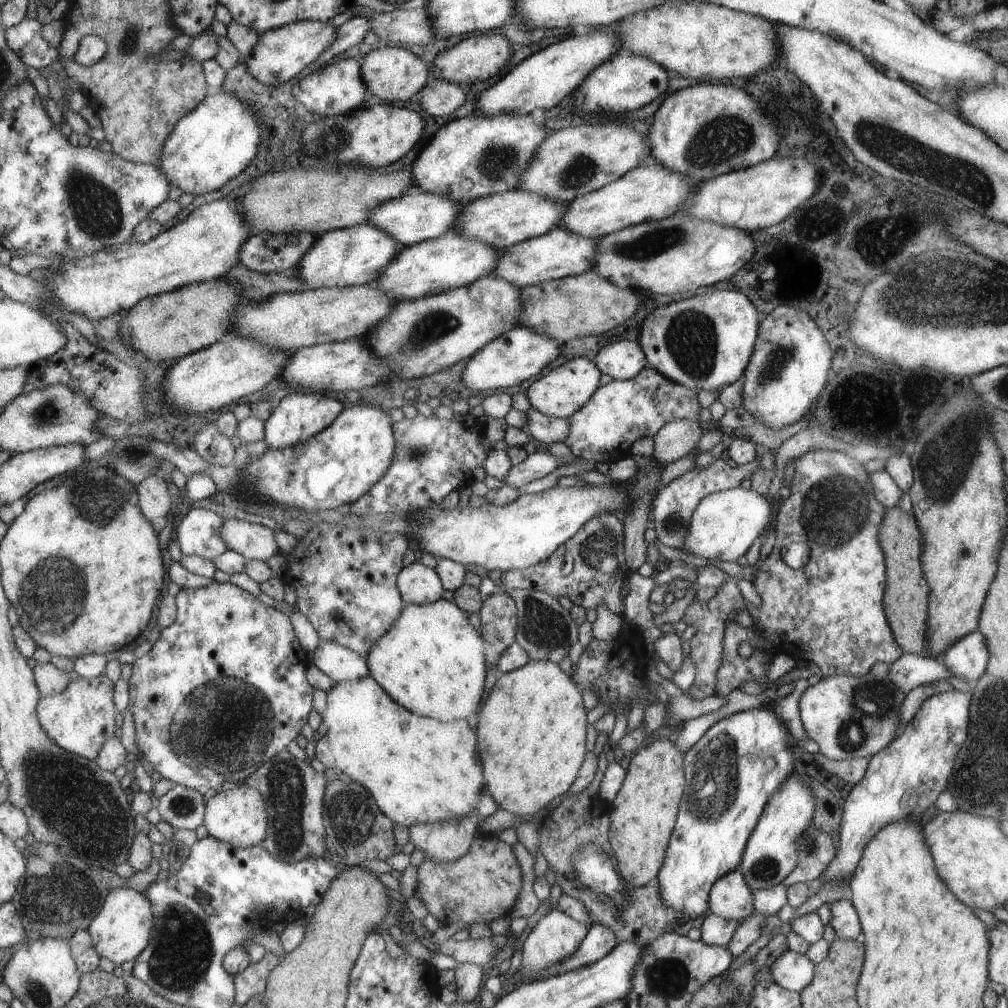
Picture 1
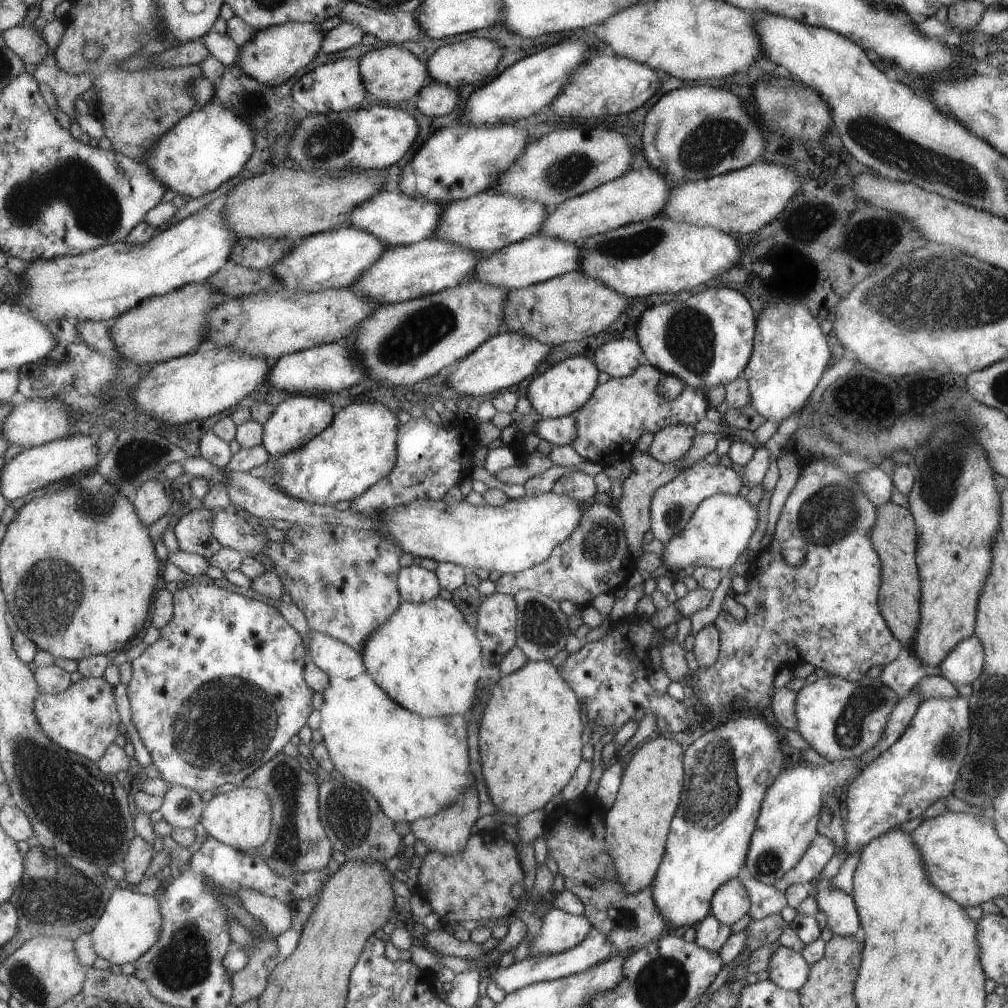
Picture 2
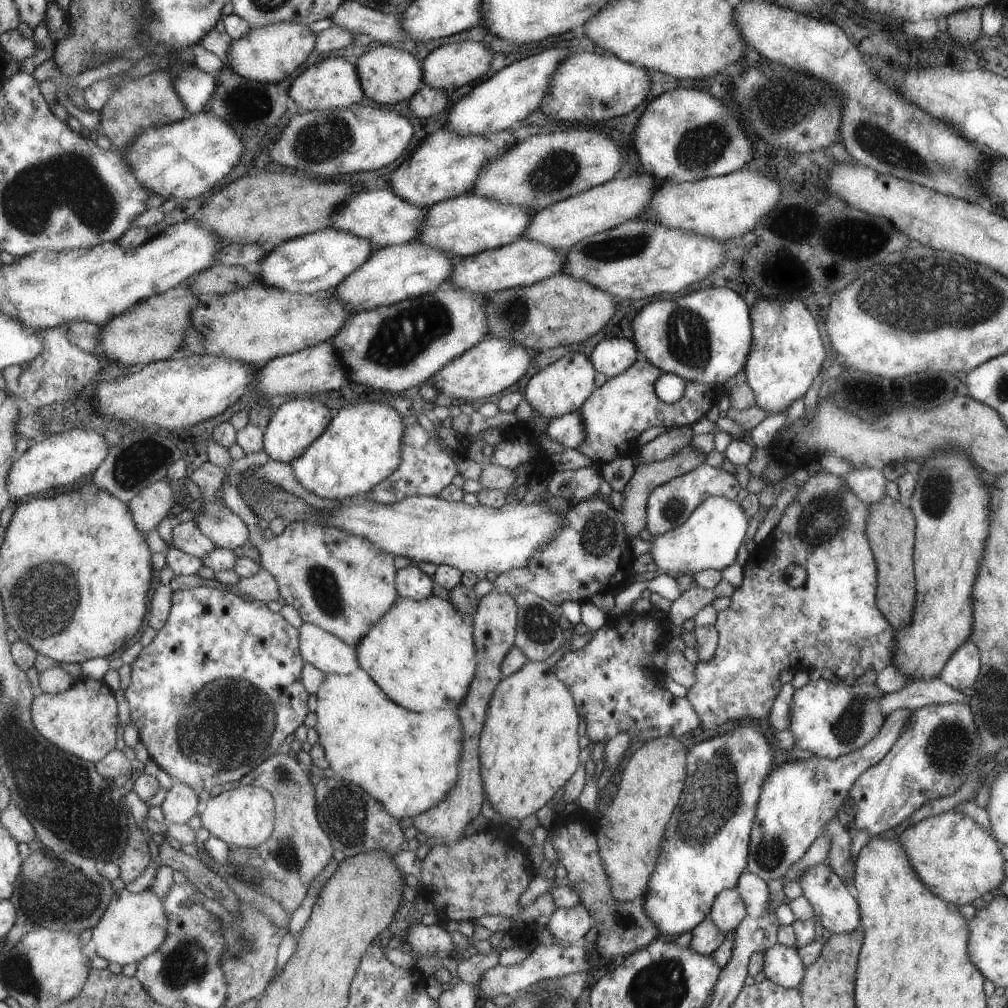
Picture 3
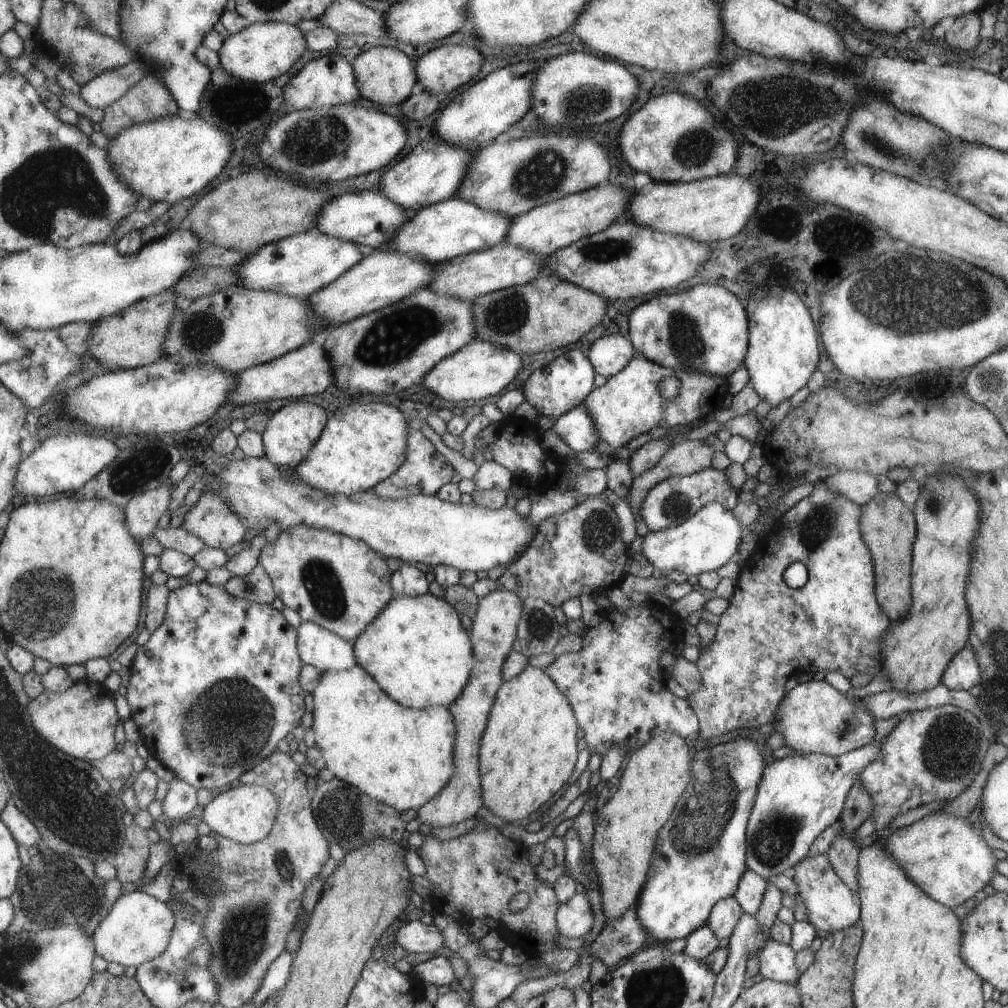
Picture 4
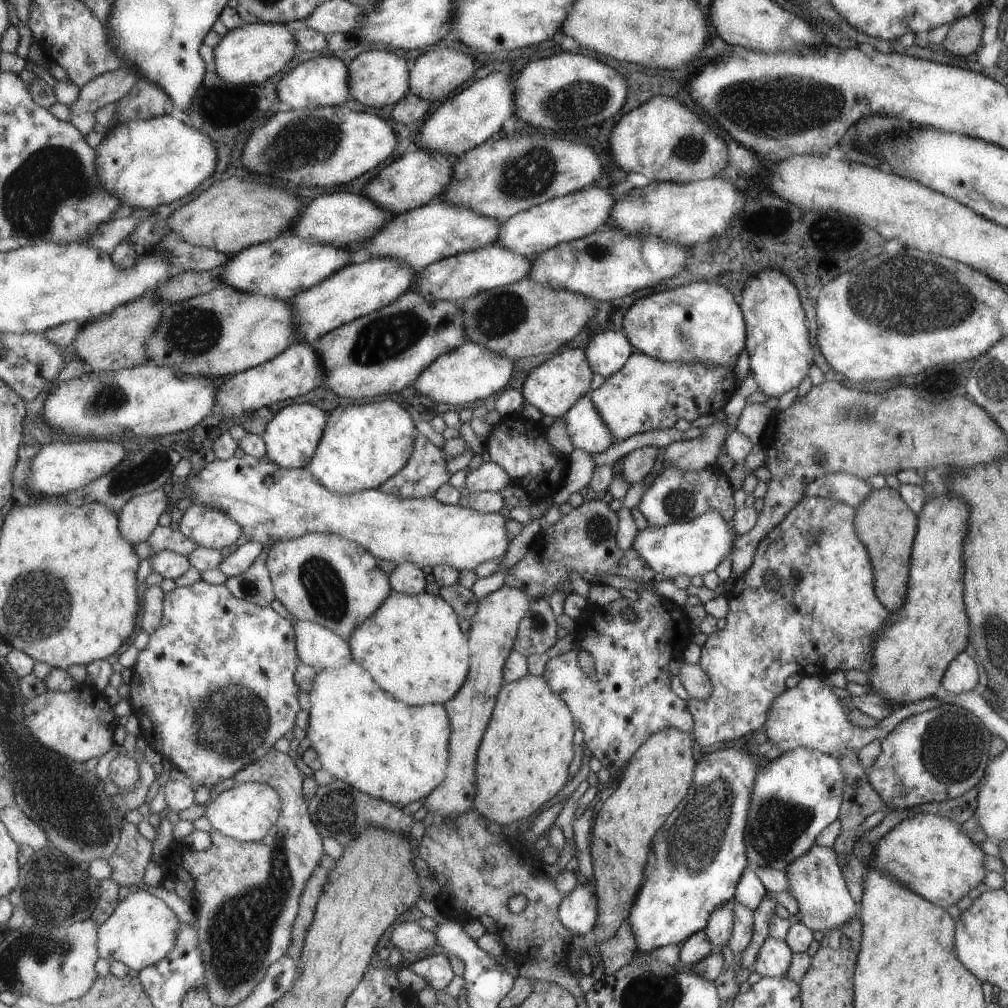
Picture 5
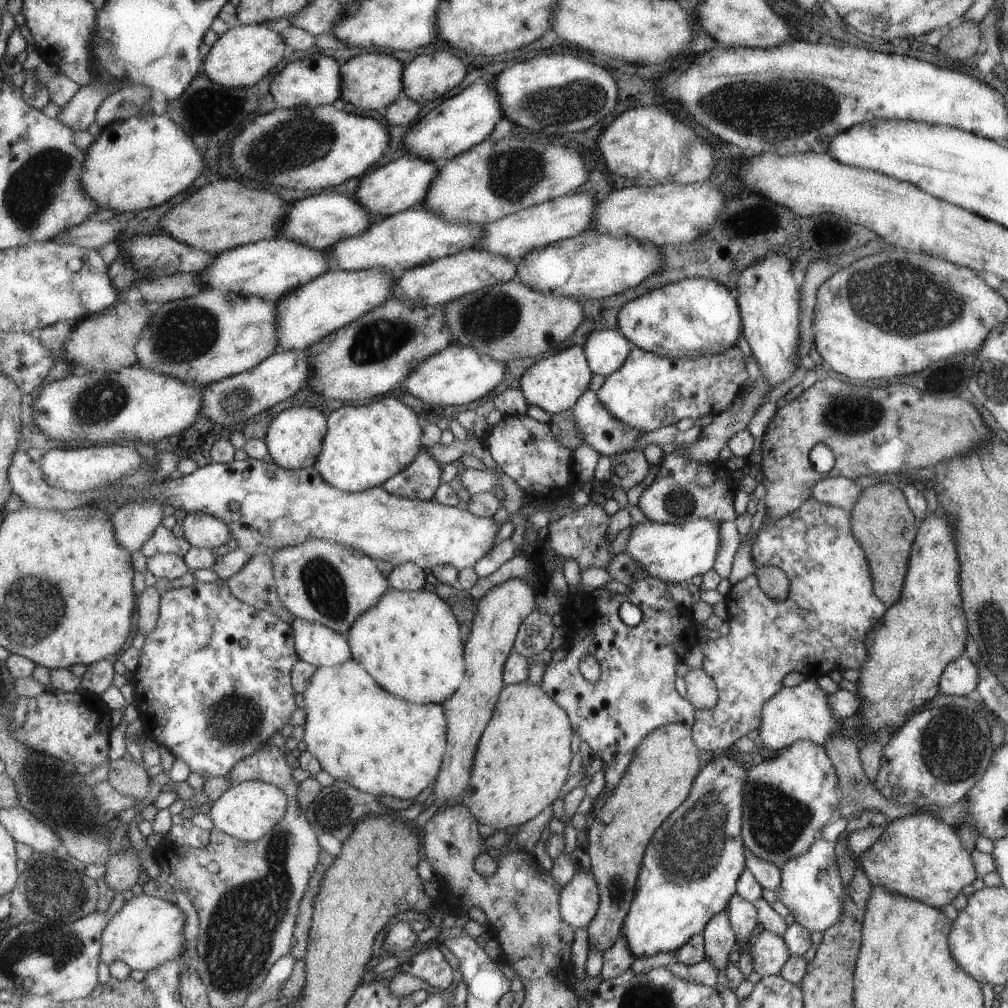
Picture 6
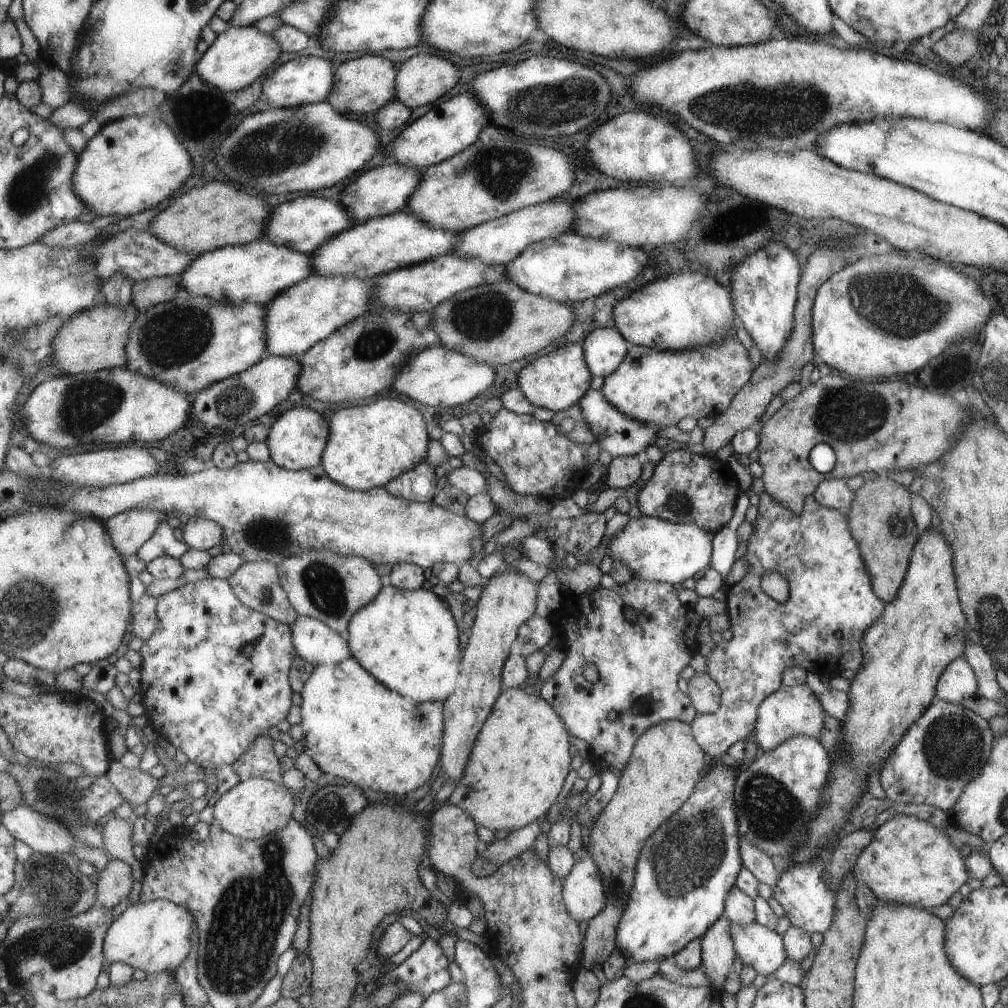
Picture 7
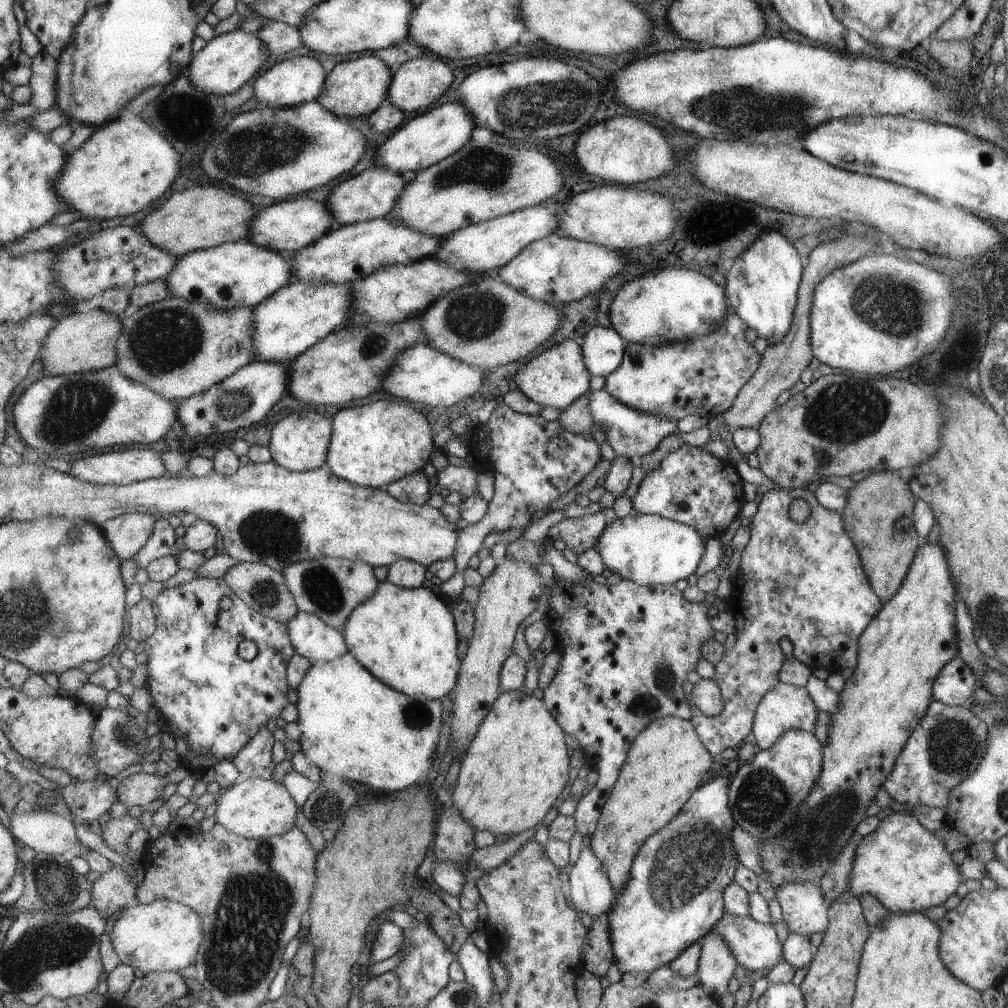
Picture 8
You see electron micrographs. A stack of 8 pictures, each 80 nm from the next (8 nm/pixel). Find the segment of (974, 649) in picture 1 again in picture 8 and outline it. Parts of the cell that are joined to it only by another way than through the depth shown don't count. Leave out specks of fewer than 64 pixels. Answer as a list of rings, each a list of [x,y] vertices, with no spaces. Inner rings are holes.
[[[955,655],[938,672],[934,680],[932,696],[935,701],[947,706],[961,707],[967,705],[976,688],[978,688],[976,676],[970,667],[958,655]]]

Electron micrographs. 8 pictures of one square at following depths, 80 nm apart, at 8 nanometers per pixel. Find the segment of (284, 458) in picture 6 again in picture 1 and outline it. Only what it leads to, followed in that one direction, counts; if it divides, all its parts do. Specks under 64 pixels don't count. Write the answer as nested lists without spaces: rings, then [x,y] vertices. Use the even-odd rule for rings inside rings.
[[[294,392],[286,396],[274,409],[270,420],[266,423],[265,442],[269,448],[283,449],[307,442],[312,436],[330,427],[345,410],[339,400],[333,400],[333,394],[315,393],[300,394]]]

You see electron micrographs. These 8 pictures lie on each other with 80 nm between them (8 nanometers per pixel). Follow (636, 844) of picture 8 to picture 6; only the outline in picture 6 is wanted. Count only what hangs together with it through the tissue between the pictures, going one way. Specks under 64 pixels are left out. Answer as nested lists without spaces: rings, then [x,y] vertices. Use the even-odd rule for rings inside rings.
[[[669,723],[649,732],[638,744],[625,774],[613,788],[613,794],[606,798],[587,830],[587,851],[590,856],[590,868],[597,882],[599,900],[597,914],[588,924],[587,932],[589,946],[599,952],[606,951],[620,936],[620,929],[634,898],[646,844],[650,842],[651,835],[661,826],[663,820],[685,800],[692,787],[691,780],[699,772],[699,756],[697,756],[697,748],[693,750],[694,740],[691,740],[691,737],[689,728],[677,723]]]

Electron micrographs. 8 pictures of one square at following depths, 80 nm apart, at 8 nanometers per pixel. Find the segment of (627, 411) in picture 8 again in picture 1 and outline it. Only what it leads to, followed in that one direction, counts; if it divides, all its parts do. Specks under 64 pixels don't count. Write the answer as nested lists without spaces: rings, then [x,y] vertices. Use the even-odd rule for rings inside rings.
[[[533,408],[525,414],[527,422],[524,429],[541,442],[548,446],[551,443],[566,442],[570,435],[572,420],[570,417],[550,417]]]

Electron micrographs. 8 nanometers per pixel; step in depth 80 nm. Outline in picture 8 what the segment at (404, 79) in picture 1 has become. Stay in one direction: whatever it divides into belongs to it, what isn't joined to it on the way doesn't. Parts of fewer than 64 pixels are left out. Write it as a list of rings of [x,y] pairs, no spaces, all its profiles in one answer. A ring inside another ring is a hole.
[[[365,55],[339,63],[329,73],[324,91],[318,96],[317,102],[343,120],[369,116],[386,103],[394,73],[384,60],[375,55]]]

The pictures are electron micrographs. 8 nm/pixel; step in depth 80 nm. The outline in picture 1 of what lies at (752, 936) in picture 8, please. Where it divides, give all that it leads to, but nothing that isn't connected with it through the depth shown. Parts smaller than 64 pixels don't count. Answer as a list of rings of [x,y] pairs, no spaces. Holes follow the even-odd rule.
[[[789,949],[781,952],[769,967],[774,983],[788,991],[799,992],[814,978],[814,964]]]

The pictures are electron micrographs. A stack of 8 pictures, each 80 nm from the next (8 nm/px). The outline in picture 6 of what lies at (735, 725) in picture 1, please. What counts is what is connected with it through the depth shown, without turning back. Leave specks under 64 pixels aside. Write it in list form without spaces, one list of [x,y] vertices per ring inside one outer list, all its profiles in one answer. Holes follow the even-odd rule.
[[[717,754],[711,761],[703,766],[702,770],[695,776],[694,786],[691,787],[691,796],[687,795],[687,800],[683,800],[683,804],[679,804],[679,808],[675,808],[673,812],[665,820],[661,826],[657,828],[651,835],[650,842],[646,844],[646,850],[642,856],[640,870],[638,872],[637,884],[634,891],[634,898],[627,911],[625,920],[622,924],[620,932],[627,941],[629,950],[636,960],[642,957],[653,958],[657,952],[673,952],[682,944],[685,944],[692,936],[695,936],[706,928],[706,924],[711,918],[726,908],[726,904],[730,900],[730,896],[737,891],[738,876],[745,870],[745,844],[742,840],[742,786],[745,784],[747,766],[741,765],[734,759],[728,758],[726,755]]]

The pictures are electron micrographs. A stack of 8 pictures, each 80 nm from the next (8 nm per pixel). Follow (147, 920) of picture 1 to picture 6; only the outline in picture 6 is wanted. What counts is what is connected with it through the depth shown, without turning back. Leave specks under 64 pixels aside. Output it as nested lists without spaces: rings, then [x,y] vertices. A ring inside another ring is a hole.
[[[145,892],[132,896],[111,919],[102,934],[102,962],[123,961],[145,974],[181,957],[185,947],[185,914],[176,903],[152,897]]]

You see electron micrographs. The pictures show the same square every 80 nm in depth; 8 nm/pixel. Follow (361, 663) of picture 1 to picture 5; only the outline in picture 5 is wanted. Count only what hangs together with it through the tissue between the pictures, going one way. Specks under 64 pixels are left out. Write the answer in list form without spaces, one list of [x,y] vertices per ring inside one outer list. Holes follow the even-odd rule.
[[[296,620],[297,648],[303,663],[318,668],[334,669],[354,660],[350,641],[339,633],[313,621]]]

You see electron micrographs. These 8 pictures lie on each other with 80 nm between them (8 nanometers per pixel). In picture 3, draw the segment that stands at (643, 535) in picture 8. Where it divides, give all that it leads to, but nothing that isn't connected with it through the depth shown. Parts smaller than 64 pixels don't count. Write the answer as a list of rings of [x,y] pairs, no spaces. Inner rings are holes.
[[[707,497],[685,523],[653,538],[648,552],[659,572],[679,575],[695,574],[705,569],[720,571],[734,562],[747,530],[747,519],[738,502],[723,497]]]

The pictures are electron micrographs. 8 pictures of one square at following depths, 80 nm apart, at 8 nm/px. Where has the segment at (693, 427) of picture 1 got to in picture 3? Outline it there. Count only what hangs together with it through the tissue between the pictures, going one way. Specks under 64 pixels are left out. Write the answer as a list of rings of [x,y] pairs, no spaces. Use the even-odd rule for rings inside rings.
[[[691,426],[672,427],[666,429],[659,436],[656,436],[652,441],[646,442],[640,447],[636,447],[636,457],[632,456],[633,464],[640,461],[641,463],[654,463],[666,458],[666,456],[675,454],[682,446],[689,445],[692,438]]]

